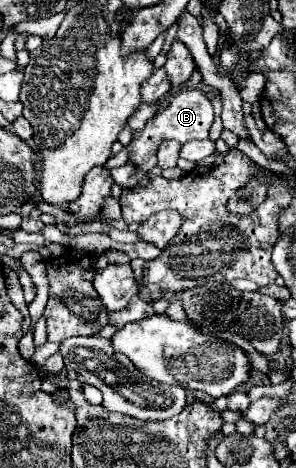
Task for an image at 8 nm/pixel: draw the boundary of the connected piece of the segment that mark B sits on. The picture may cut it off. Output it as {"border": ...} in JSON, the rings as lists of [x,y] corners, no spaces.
{"border":[[[182,90],[180,94],[172,96],[168,106],[160,110],[156,116],[152,116],[142,130],[134,132],[134,138],[128,144],[128,158],[136,168],[148,174],[158,162],[156,150],[164,140],[176,140],[180,144],[186,144],[190,140],[204,140],[208,138],[212,122],[214,122],[214,110],[210,100],[200,90]]]}

